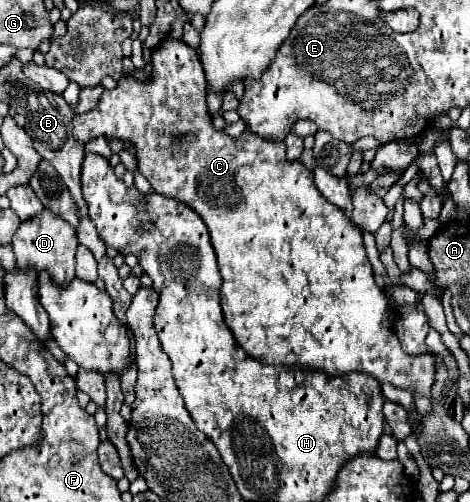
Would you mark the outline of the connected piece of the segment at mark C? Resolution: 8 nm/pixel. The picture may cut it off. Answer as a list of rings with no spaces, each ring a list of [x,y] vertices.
[[[165,40],[161,42],[161,46],[153,52],[151,56],[151,64],[153,64],[153,80],[149,82],[139,82],[133,76],[123,76],[123,80],[117,84],[115,90],[105,90],[101,94],[99,104],[87,112],[87,114],[79,114],[73,120],[73,136],[79,144],[87,144],[93,138],[99,136],[107,136],[107,138],[119,138],[119,140],[131,140],[135,144],[135,158],[139,164],[139,172],[149,180],[149,184],[153,186],[153,190],[157,194],[175,198],[183,204],[187,204],[189,208],[193,208],[203,220],[205,226],[209,228],[211,234],[211,244],[215,248],[217,254],[217,262],[219,262],[219,272],[221,272],[221,308],[223,308],[223,316],[225,322],[229,324],[235,340],[239,342],[239,346],[255,360],[263,362],[263,364],[287,364],[287,366],[301,366],[301,368],[315,368],[327,374],[347,374],[347,372],[365,372],[371,374],[373,378],[377,378],[381,384],[389,382],[397,388],[409,390],[413,394],[423,394],[429,396],[431,394],[431,384],[435,382],[435,360],[431,354],[423,354],[423,356],[407,356],[401,350],[401,344],[395,336],[395,332],[391,330],[391,322],[395,318],[385,294],[381,288],[377,288],[375,280],[373,280],[373,268],[371,262],[367,258],[365,246],[363,246],[363,236],[359,226],[355,226],[345,212],[327,202],[321,192],[317,190],[315,182],[313,182],[313,172],[307,170],[301,162],[291,162],[287,160],[287,148],[283,142],[267,142],[267,140],[259,140],[259,136],[255,136],[253,132],[243,132],[239,138],[231,138],[225,132],[219,132],[213,128],[211,124],[211,114],[207,110],[207,102],[205,102],[205,94],[207,94],[207,80],[205,80],[205,72],[199,60],[199,52],[189,48],[187,44],[183,44],[183,40]]]

